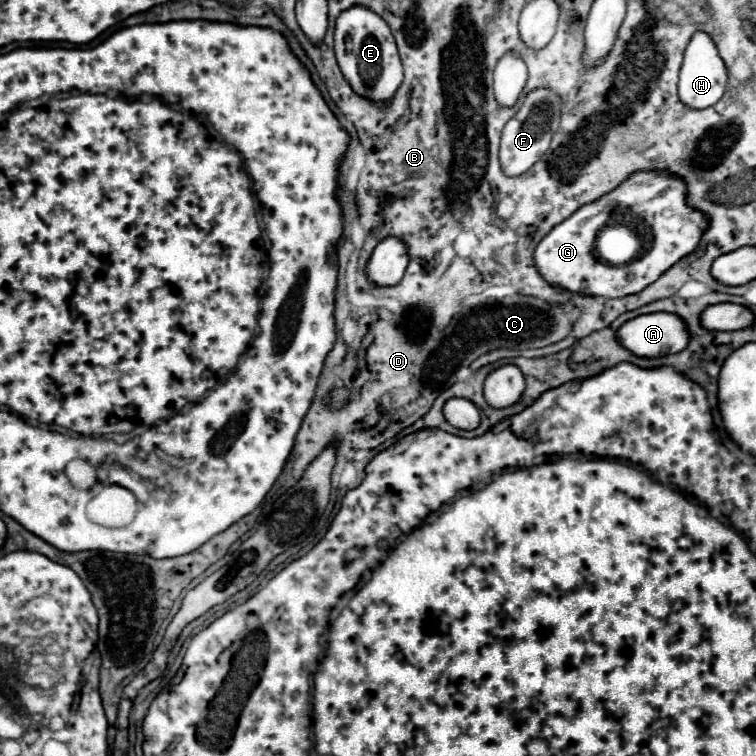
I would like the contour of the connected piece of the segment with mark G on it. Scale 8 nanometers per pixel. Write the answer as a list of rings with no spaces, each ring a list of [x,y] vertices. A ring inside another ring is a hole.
[[[637,170],[615,190],[581,206],[575,214],[557,224],[539,242],[535,262],[543,278],[559,288],[577,294],[623,298],[641,292],[675,262],[691,254],[699,246],[707,226],[709,218],[701,210],[695,210],[687,204],[687,184],[681,176],[665,170]],[[607,224],[623,224],[637,234],[641,240],[637,260],[611,266],[593,256],[597,232]]]

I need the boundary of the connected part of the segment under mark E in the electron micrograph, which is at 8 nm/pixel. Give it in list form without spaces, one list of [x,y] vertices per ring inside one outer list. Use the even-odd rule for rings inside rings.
[[[355,4],[337,16],[335,56],[351,88],[365,98],[387,102],[395,94],[397,86],[401,84],[403,68],[401,68],[401,60],[391,28],[379,14],[375,14],[367,6]]]

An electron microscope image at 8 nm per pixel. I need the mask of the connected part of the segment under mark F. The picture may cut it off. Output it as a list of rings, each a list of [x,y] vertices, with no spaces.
[[[535,88],[535,90],[527,92],[523,106],[503,128],[499,158],[501,158],[501,168],[505,174],[509,174],[509,176],[523,174],[541,158],[541,154],[545,154],[555,130],[559,128],[561,104],[563,104],[561,96],[551,88]]]

